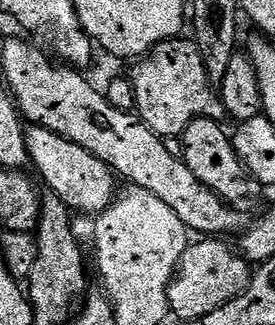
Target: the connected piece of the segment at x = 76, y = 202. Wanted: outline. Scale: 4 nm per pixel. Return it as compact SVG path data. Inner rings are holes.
M36 126L25 128L25 141L32 167L37 167L38 174L45 179L44 187L54 192L74 213L100 214L113 203L119 192L118 177L113 169L95 158L95 154L51 130Z

